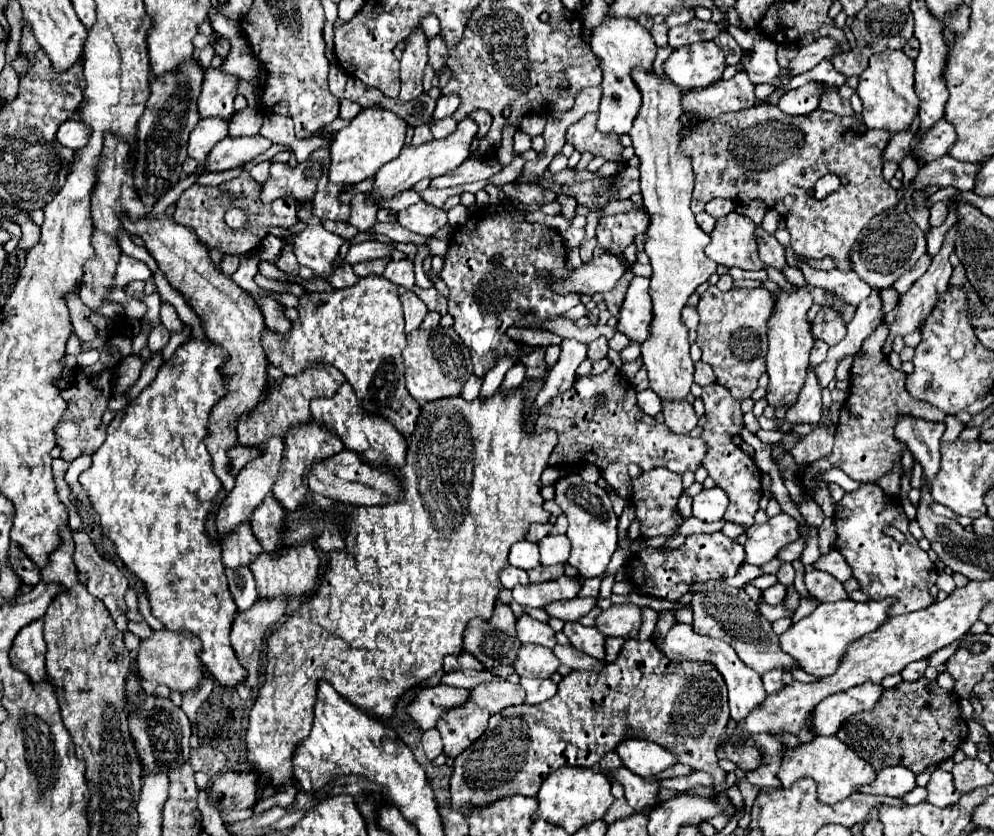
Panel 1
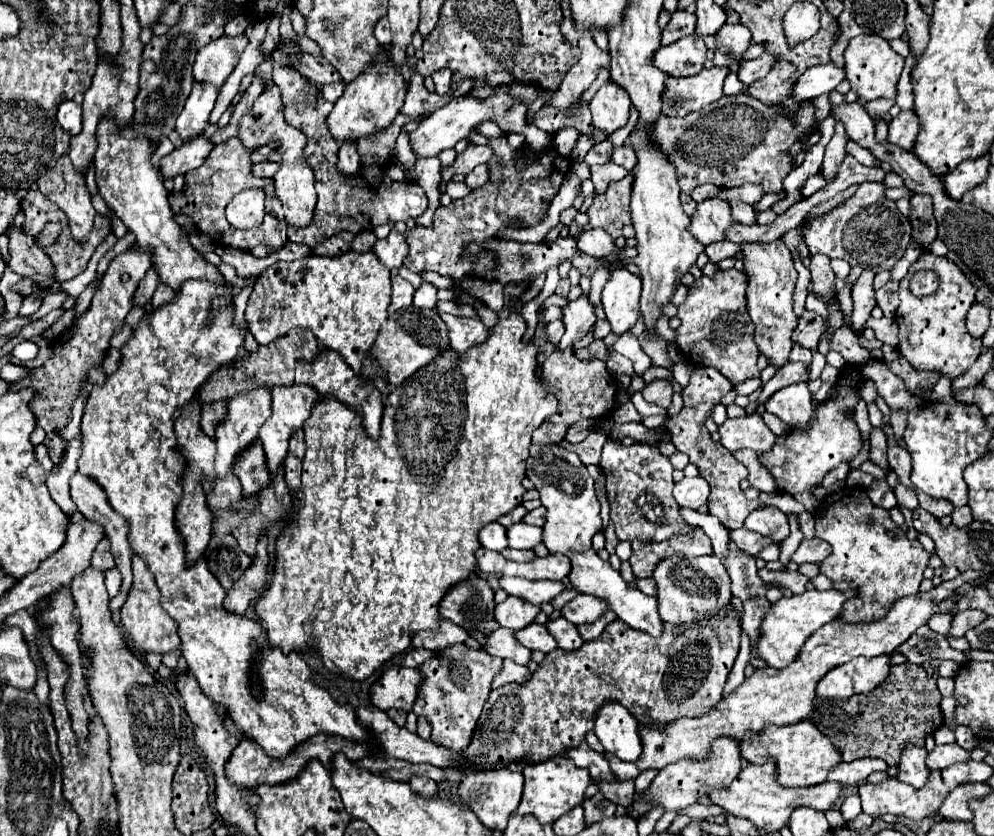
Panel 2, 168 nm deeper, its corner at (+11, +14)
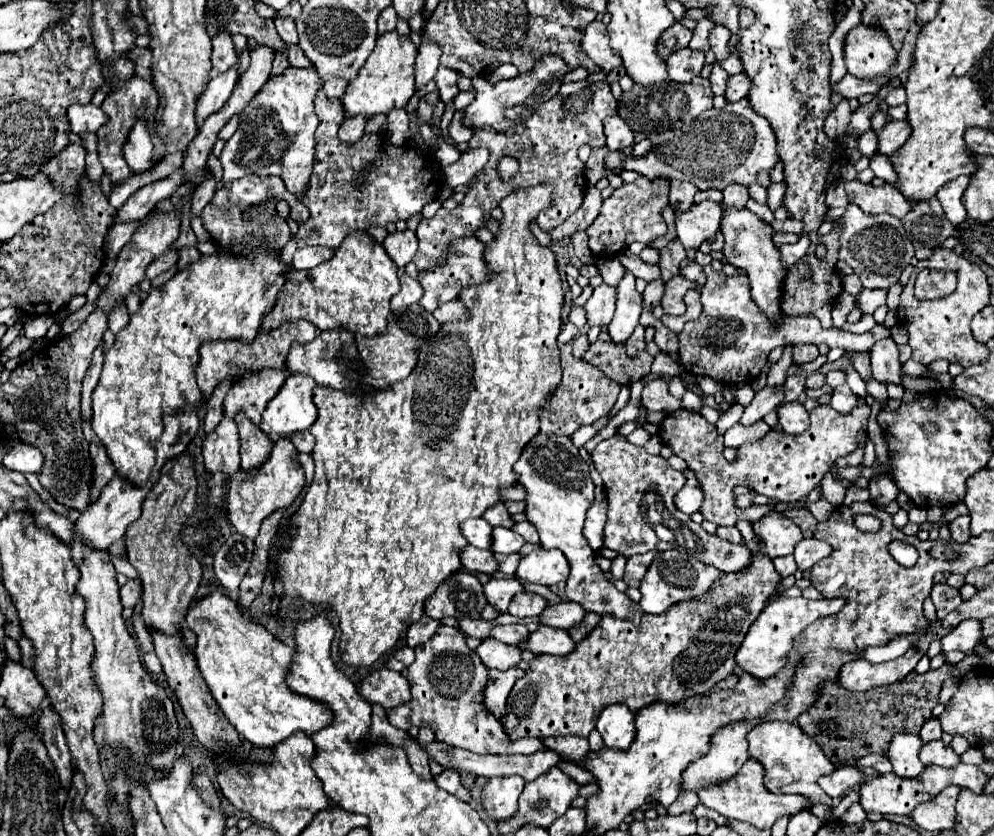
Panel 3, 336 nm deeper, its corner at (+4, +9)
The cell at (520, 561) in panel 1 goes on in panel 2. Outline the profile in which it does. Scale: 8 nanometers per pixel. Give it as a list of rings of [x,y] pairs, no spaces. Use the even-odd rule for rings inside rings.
[[[499,523],[485,525],[479,533],[479,541],[485,549],[491,549],[491,551],[503,551],[509,547],[509,541],[505,541],[505,527]]]

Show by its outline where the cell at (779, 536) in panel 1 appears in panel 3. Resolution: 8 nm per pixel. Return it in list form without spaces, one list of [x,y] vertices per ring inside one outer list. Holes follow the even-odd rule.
[[[772,512],[756,522],[754,532],[764,540],[766,552],[772,560],[793,554],[794,546],[804,538],[800,528],[780,512]]]

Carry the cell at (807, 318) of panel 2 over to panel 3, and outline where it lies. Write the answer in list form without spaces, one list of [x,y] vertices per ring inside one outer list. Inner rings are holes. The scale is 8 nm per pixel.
[[[800,344],[800,346],[794,346],[794,352],[792,352],[792,360],[794,364],[806,364],[806,362],[814,362],[818,358],[818,346],[814,344]]]

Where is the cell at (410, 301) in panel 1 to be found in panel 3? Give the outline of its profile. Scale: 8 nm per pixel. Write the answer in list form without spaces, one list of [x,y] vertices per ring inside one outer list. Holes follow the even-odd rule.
[[[402,274],[400,276],[400,292],[392,296],[390,306],[392,306],[392,310],[398,310],[398,308],[404,308],[404,306],[410,306],[410,304],[418,302],[420,298],[422,298],[420,282],[410,278],[408,274]]]

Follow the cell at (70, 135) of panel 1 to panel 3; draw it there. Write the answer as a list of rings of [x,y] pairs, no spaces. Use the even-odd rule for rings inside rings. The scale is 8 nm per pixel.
[[[72,104],[68,108],[68,120],[70,128],[74,134],[84,134],[84,132],[96,132],[100,126],[108,122],[108,116],[102,108],[94,104]]]

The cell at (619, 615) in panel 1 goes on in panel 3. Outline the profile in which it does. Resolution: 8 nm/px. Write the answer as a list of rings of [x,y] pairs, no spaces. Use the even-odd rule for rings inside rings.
[[[560,602],[554,606],[546,606],[544,614],[540,614],[538,620],[540,620],[540,624],[568,630],[568,628],[576,626],[578,622],[582,622],[584,614],[586,614],[584,608],[578,606],[576,602]]]

